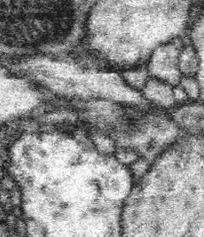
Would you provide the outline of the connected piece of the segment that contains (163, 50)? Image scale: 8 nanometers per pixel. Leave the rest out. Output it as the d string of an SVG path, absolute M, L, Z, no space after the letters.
M170 43L155 47L152 55L144 63L149 77L178 86L182 76L178 67L179 53L180 49Z

